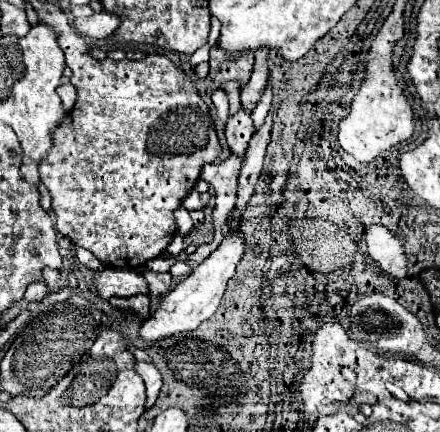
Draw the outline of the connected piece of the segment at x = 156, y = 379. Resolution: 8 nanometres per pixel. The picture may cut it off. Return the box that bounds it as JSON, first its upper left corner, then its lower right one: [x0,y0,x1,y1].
[136,361,162,409]

